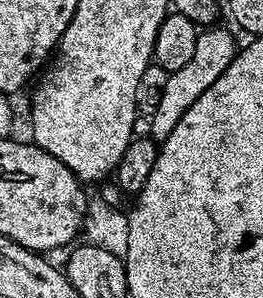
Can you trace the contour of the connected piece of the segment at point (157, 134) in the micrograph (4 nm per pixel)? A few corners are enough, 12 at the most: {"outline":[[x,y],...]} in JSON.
{"outline":[[210,25],[192,58],[165,76],[150,138],[166,139],[180,117],[232,65],[234,35]]}

